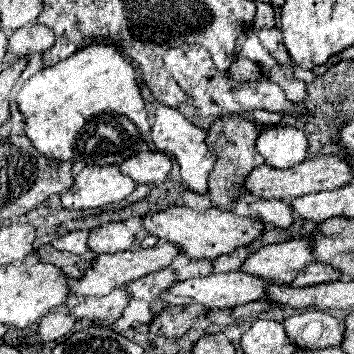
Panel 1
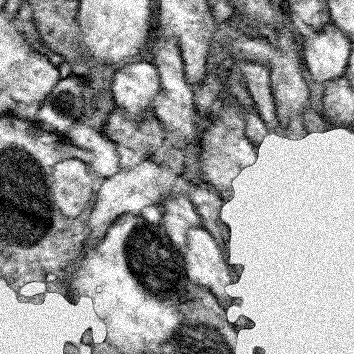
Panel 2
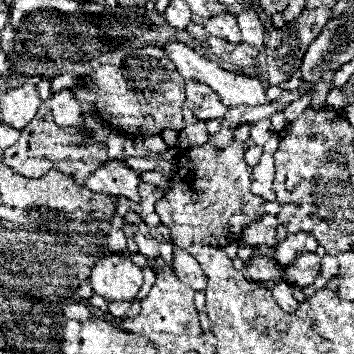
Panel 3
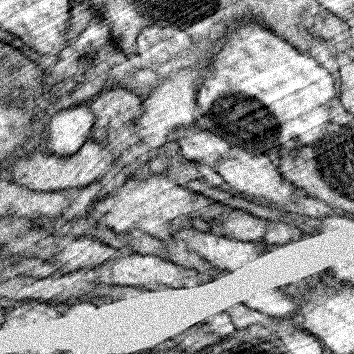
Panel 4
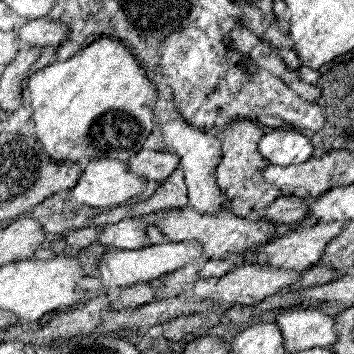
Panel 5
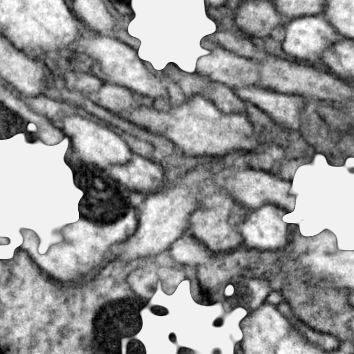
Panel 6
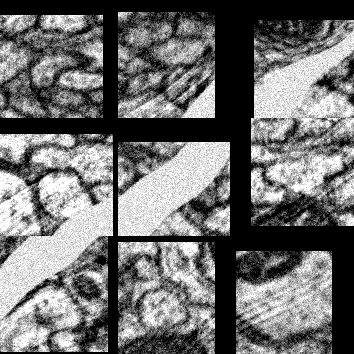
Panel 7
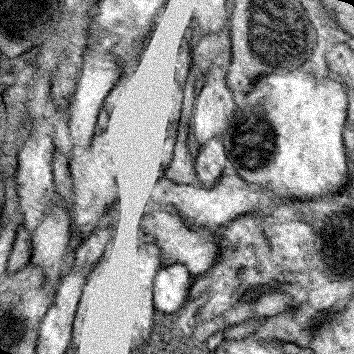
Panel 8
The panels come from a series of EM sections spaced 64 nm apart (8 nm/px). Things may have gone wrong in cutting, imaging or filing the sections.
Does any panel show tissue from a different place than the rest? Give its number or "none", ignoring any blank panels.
3

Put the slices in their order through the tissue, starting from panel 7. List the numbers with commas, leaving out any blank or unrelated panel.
7, 2, 6, 4, 1, 8, 5

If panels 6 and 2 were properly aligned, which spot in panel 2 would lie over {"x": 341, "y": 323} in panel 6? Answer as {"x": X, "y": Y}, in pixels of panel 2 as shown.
{"x": 45, "y": 0}

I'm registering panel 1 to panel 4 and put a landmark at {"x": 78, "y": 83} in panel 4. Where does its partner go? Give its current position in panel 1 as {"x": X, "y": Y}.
{"x": 269, "y": 103}

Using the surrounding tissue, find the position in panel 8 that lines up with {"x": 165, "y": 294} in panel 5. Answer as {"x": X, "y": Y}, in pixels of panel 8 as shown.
{"x": 50, "y": 106}

